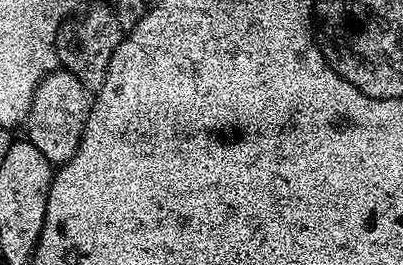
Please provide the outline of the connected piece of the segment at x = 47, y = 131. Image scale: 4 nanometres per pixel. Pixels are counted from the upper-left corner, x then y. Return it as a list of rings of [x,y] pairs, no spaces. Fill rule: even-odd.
[[[55,70],[46,73],[44,79],[34,89],[34,101],[30,107],[30,115],[24,121],[24,128],[30,131],[29,147],[33,151],[44,154],[44,158],[52,166],[66,164],[74,157],[76,150],[80,146],[86,123],[90,121],[90,110],[92,107],[92,100],[90,101],[86,97],[86,92],[88,92],[87,85],[81,84],[73,74],[65,70]]]

